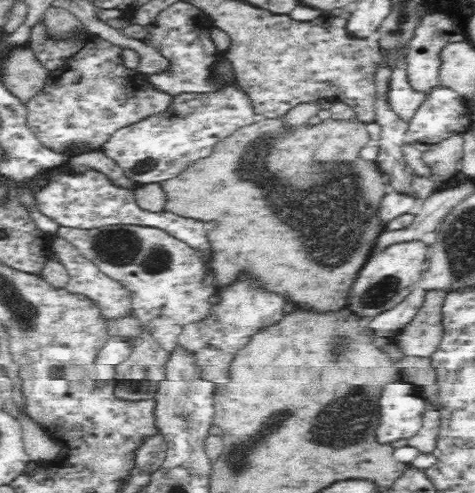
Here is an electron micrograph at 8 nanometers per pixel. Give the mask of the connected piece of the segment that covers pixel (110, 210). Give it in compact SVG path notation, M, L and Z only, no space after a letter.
M64 171L58 174L56 180L46 185L35 196L36 208L57 222L59 227L70 229L92 230L106 225L130 225L139 227L150 227L167 232L170 236L177 238L195 250L203 250L209 246L209 239L203 227L203 222L182 218L172 213L146 212L142 211L134 197L133 191L120 189L100 172L86 172L86 174L74 174L72 171Z

